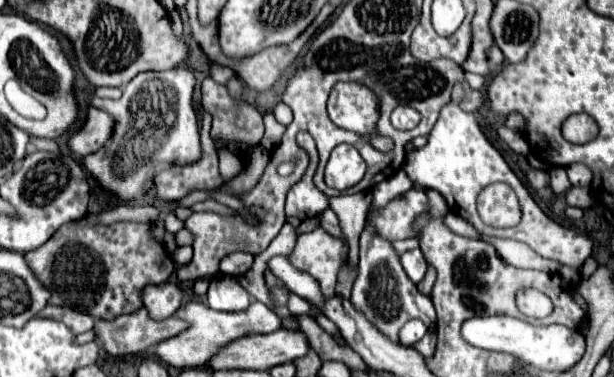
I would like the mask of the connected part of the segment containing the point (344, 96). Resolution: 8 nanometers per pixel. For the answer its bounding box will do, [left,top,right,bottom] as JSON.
[328,81,392,151]

